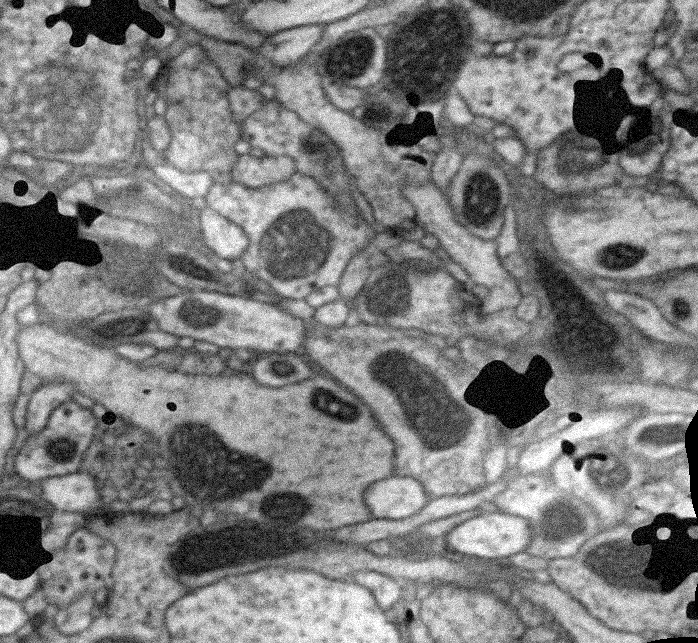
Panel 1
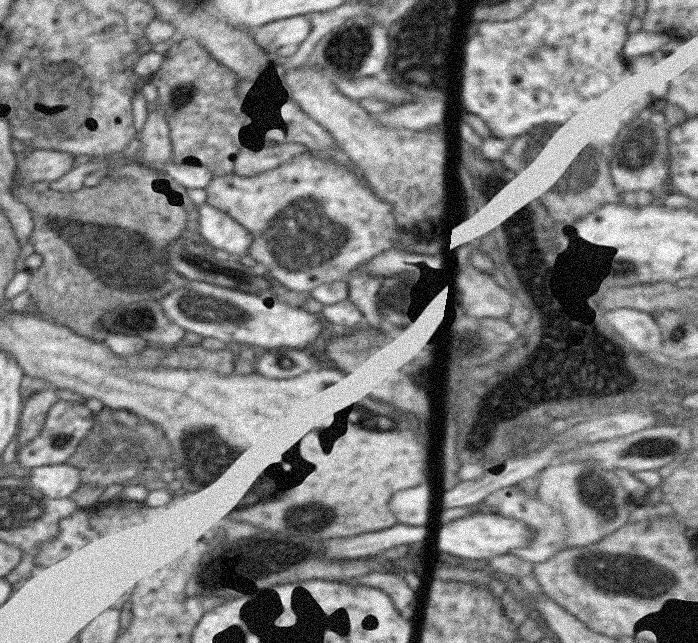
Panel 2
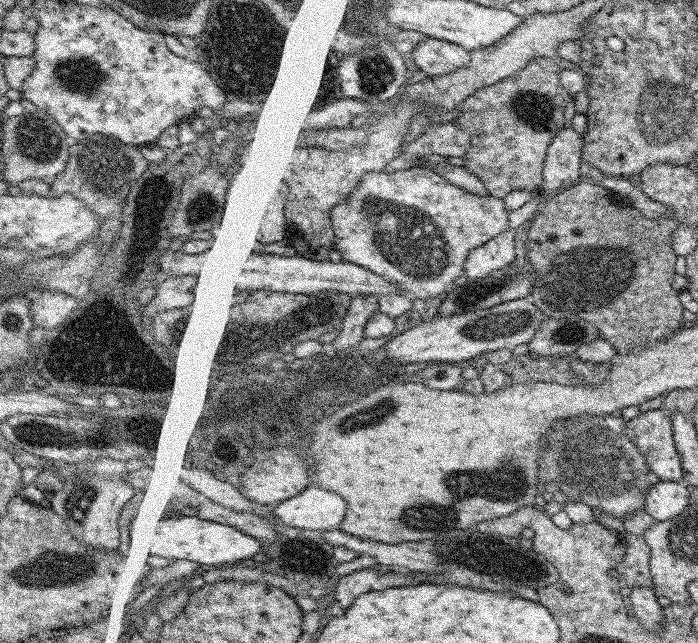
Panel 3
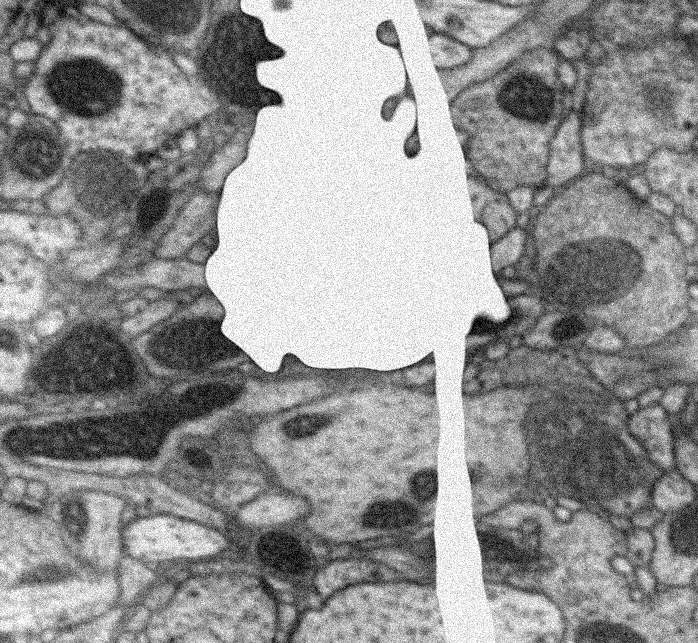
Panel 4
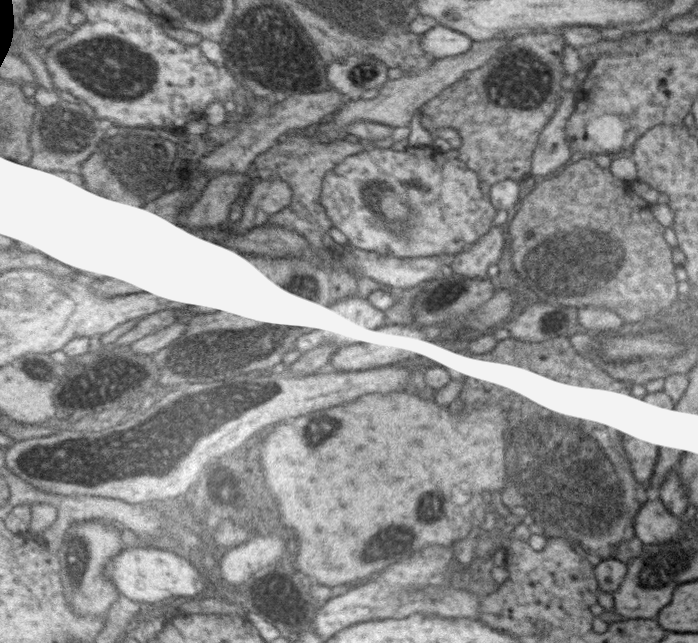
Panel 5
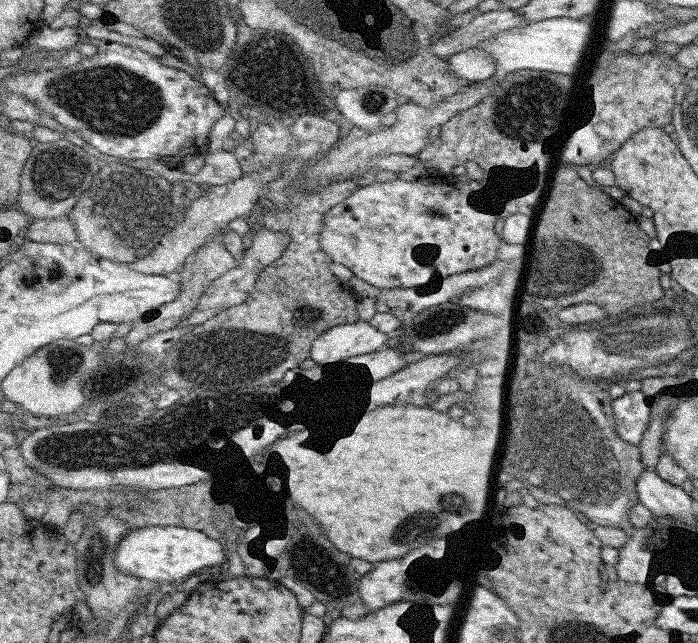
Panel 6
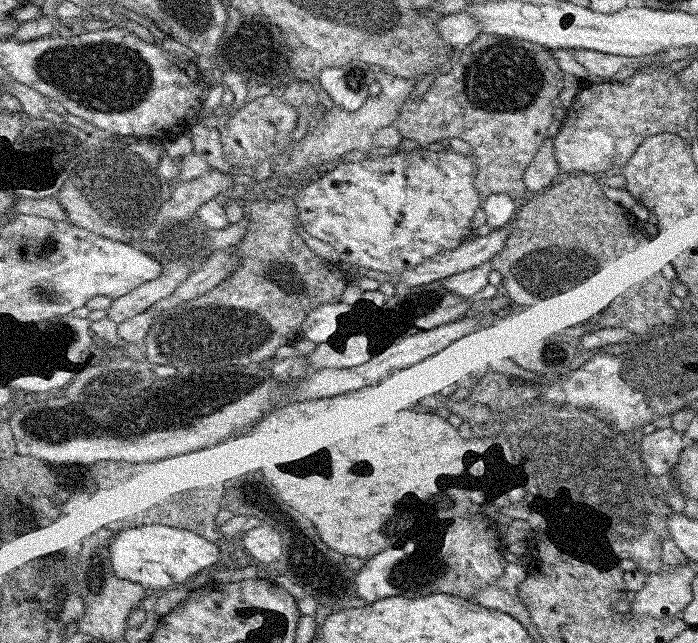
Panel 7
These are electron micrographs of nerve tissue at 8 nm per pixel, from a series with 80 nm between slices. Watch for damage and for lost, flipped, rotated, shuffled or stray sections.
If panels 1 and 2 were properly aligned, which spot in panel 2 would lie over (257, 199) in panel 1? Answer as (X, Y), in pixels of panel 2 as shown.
(260, 189)

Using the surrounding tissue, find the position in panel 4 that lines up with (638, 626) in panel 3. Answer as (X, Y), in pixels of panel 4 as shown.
(641, 613)

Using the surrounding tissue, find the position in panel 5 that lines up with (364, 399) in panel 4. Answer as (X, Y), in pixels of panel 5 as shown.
(381, 400)

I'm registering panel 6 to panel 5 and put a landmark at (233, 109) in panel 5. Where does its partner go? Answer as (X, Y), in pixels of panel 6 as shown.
(235, 139)

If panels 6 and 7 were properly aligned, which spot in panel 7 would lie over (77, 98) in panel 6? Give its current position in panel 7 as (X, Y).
(66, 72)

